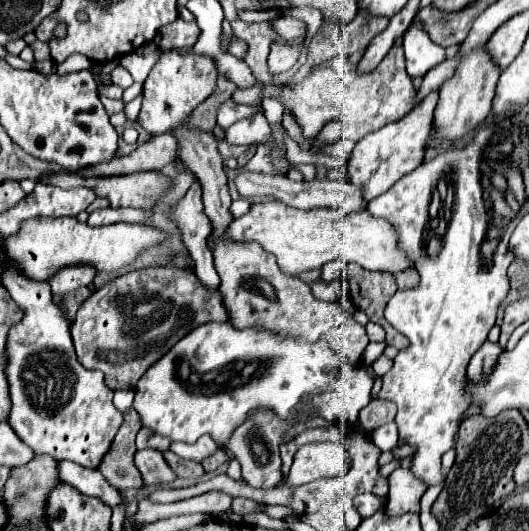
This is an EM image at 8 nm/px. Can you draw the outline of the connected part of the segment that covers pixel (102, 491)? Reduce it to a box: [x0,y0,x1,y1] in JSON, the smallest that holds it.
[57,461,119,507]

